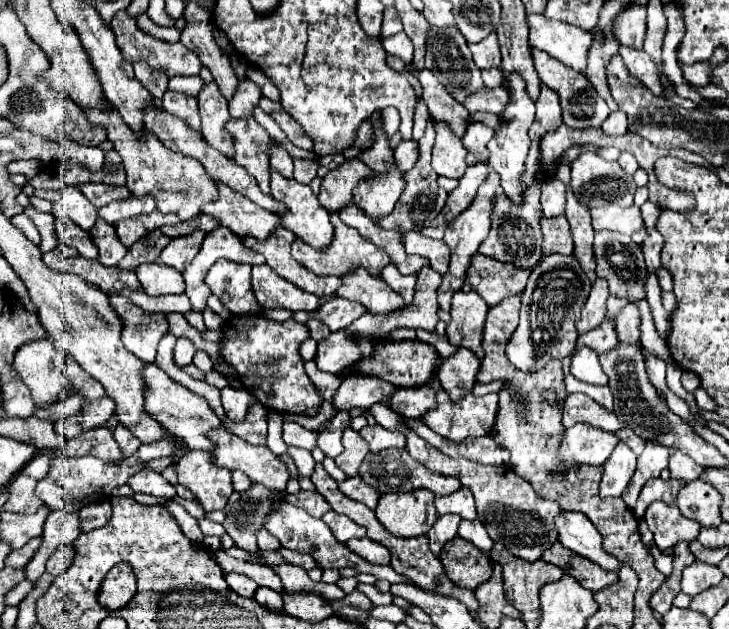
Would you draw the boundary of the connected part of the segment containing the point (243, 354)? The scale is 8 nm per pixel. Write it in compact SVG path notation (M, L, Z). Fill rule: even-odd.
M262 314L240 318L234 316L226 322L222 338L222 358L230 362L244 386L270 410L278 412L296 412L296 414L314 414L322 404L320 394L304 372L304 362L300 360L298 346L310 336L306 324L286 320L274 322Z

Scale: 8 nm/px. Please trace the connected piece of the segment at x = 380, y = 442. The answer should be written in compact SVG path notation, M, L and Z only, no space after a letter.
M364 426L360 430L360 436L370 444L370 450L384 450L384 448L404 448L406 446L406 438L400 432L390 432L382 426Z

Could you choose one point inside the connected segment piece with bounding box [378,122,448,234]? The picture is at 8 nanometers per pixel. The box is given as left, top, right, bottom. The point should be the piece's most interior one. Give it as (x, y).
(422, 201)

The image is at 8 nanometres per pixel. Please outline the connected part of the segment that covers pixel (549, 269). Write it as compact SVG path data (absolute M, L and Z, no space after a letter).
M552 254L544 258L534 270L522 292L520 324L506 344L506 358L510 364L522 372L536 372L554 358L566 358L578 340L576 322L580 320L580 310L588 300L590 280L580 270L574 256Z

